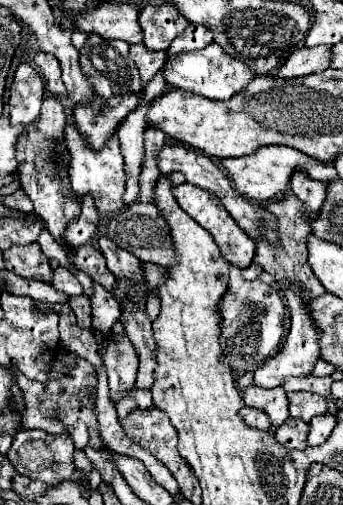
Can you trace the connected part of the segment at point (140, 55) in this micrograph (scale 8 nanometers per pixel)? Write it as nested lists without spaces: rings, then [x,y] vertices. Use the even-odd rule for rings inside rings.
[[[136,44],[136,46],[130,46],[130,58],[134,60],[134,64],[140,72],[142,86],[146,86],[146,82],[152,78],[152,74],[156,74],[164,66],[166,52],[152,52],[152,50],[146,50],[144,44]]]

